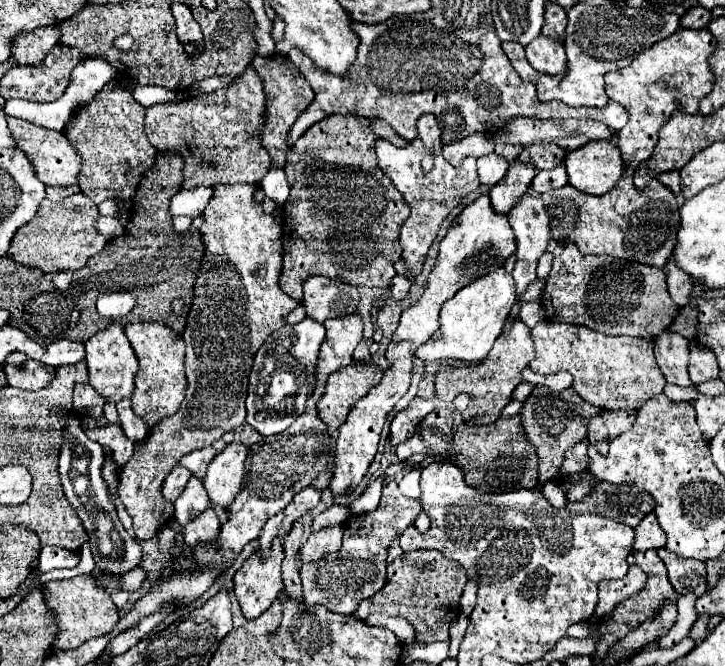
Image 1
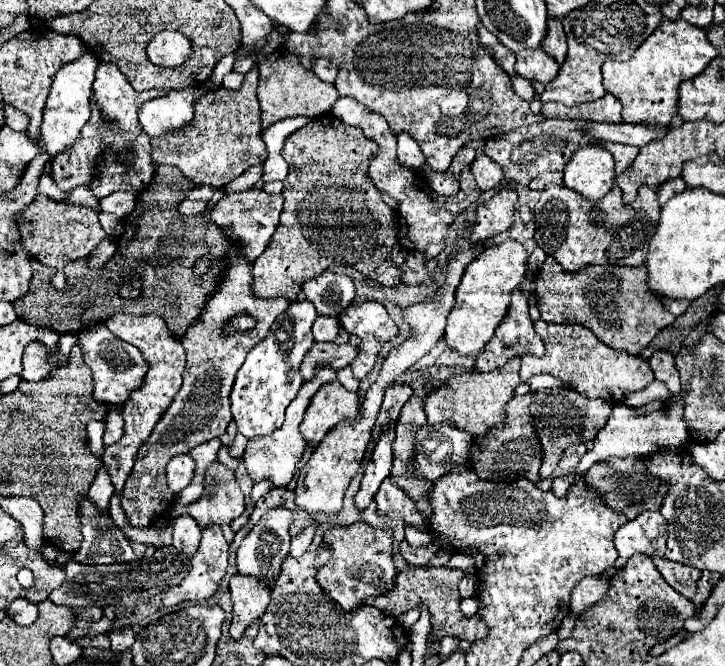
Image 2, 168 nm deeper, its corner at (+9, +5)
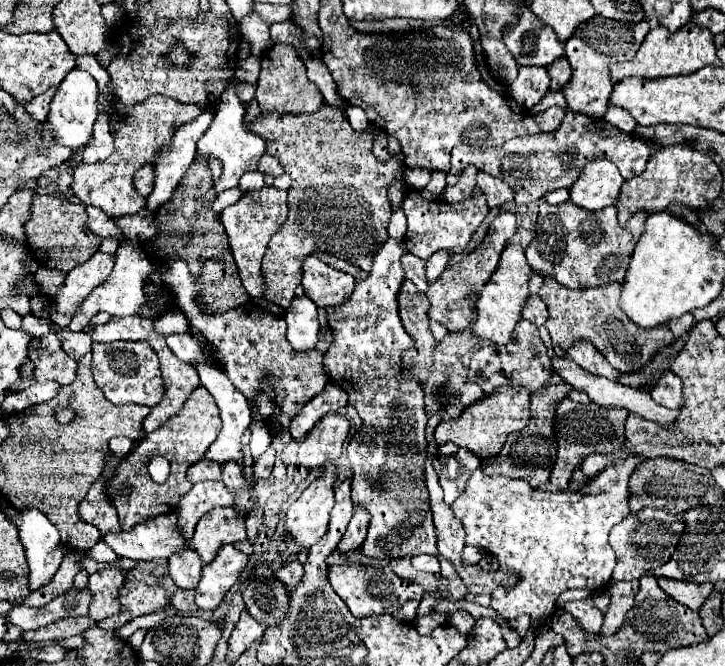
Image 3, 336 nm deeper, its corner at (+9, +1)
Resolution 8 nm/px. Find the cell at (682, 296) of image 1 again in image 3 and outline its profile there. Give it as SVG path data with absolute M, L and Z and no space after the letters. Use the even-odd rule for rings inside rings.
M688 312L688 314L680 316L680 318L670 320L670 322L668 322L668 328L672 330L674 338L678 338L678 336L682 336L684 332L688 332L688 330L692 328L692 324L694 324L694 316L692 316L692 312Z

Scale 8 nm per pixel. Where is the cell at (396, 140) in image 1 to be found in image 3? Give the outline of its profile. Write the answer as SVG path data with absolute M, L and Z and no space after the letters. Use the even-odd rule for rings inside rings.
M432 170L432 178L430 182L426 184L426 188L420 190L420 194L424 198L438 198L438 194L444 190L446 186L446 172L440 172L440 170Z

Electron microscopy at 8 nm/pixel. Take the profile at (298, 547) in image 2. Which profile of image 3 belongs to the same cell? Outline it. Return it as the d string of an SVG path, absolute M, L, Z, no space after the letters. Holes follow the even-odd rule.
M292 560L284 566L280 566L280 570L276 572L276 578L286 584L288 592L292 592L292 586L296 586L300 582L300 576L302 576L302 564L298 560Z

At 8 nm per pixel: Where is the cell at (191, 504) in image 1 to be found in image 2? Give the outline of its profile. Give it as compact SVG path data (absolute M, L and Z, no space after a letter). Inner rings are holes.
M180 516L174 518L174 548L182 552L186 558L192 558L196 554L196 548L200 546L200 528L196 526L196 520L192 516Z

